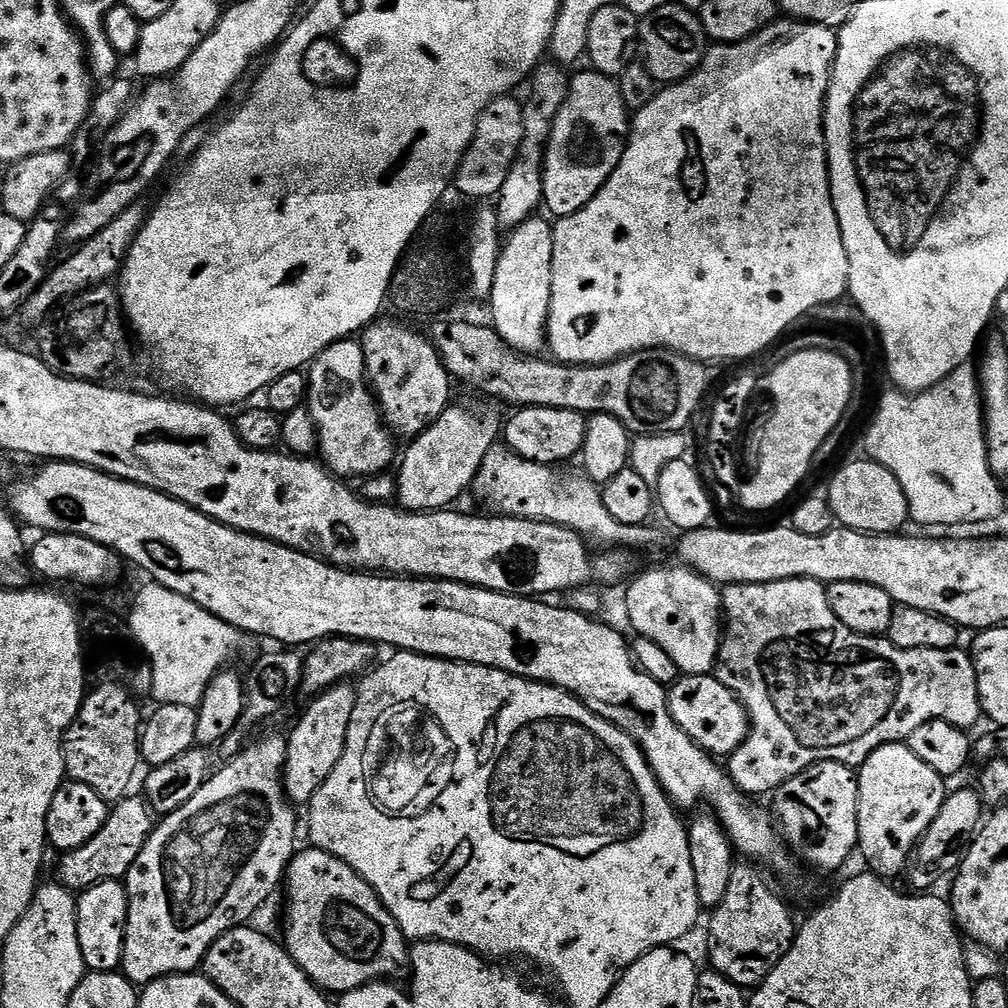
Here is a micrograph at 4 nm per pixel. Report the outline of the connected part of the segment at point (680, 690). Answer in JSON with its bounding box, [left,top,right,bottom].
[667,675,750,758]

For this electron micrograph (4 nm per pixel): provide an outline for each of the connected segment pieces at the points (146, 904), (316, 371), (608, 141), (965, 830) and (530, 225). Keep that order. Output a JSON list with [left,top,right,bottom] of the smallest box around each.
[[122,735,298,986],[306,339,393,478],[543,70,630,217],[906,787,986,890],[491,218,554,354]]

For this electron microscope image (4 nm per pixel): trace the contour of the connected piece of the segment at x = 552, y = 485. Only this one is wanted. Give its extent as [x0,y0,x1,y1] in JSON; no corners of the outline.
[474,446,671,548]

